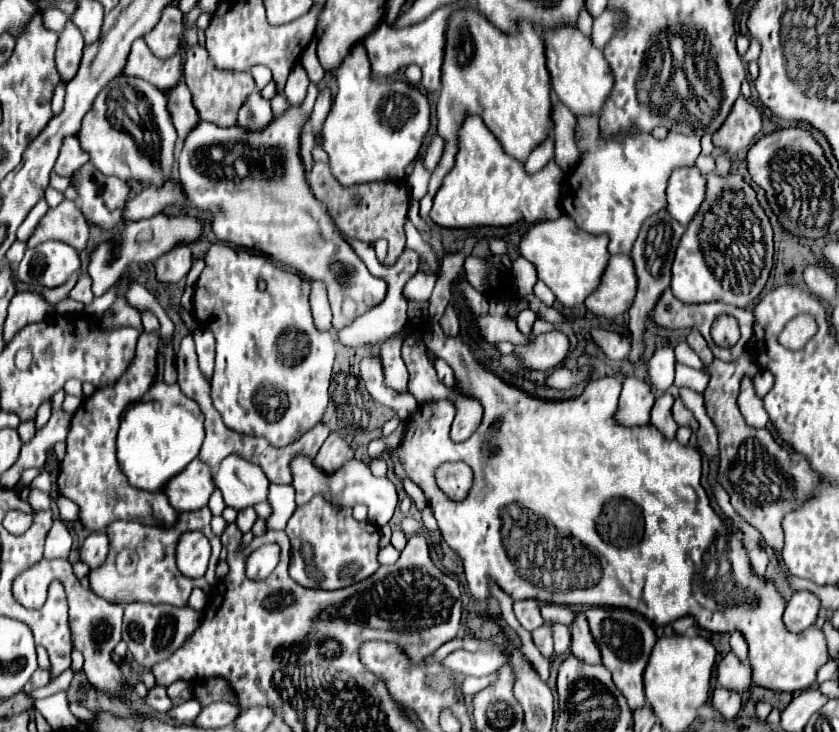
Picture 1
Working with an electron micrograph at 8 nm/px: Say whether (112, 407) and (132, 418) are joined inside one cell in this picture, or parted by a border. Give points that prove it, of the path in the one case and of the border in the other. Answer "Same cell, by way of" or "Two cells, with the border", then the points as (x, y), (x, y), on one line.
Two cells, with the border (156, 381), (149, 391), (145, 393), (142, 400), (130, 404), (122, 414), (116, 438), (116, 456), (123, 472)

